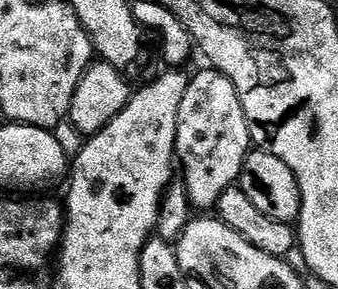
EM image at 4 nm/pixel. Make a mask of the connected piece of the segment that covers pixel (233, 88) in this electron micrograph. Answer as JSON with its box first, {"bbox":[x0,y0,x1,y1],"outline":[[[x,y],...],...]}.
{"bbox":[175,69,253,213],"outline":[[[206,69],[192,74],[187,80],[185,97],[177,113],[177,141],[175,154],[181,168],[181,182],[187,189],[192,208],[207,213],[218,208],[223,195],[236,186],[247,164],[247,156],[253,150],[245,109],[241,109],[241,97],[237,85],[220,71]]]}

